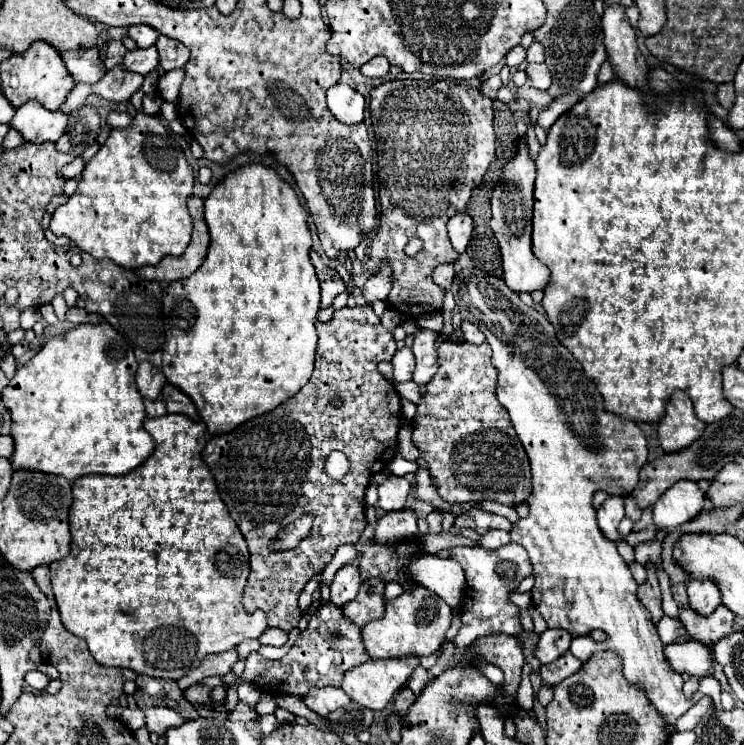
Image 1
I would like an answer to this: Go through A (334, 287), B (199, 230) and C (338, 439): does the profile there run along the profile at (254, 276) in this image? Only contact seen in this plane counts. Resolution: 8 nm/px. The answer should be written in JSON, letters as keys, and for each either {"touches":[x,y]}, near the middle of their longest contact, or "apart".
{"A":{"touches":[316,276]},"B":{"touches":[206,253]},"C":{"touches":[285,400]}}

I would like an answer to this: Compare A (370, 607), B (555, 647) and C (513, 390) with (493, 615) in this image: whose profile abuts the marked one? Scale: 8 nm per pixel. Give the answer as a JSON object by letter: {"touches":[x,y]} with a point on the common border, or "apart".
{"A":"apart","B":"apart","C":{"touches":[526,552]}}

